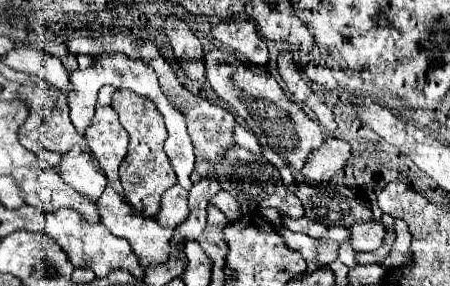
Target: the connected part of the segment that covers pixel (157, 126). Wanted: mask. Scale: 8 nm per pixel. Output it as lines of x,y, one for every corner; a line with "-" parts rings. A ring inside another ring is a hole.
116,91
112,99
112,107
120,115
122,127
130,133
128,153
120,165
120,181
124,187
124,199
132,209
136,209
144,217
156,217
160,211
160,199
166,189
176,185
174,171
164,153
164,141
168,137
162,115
150,99
144,99
130,91

